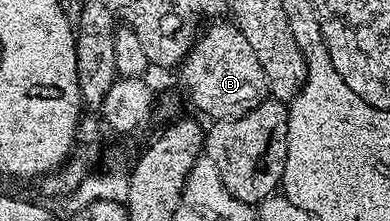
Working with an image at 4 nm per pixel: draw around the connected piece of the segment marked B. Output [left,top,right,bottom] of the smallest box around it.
[178,21,268,120]

